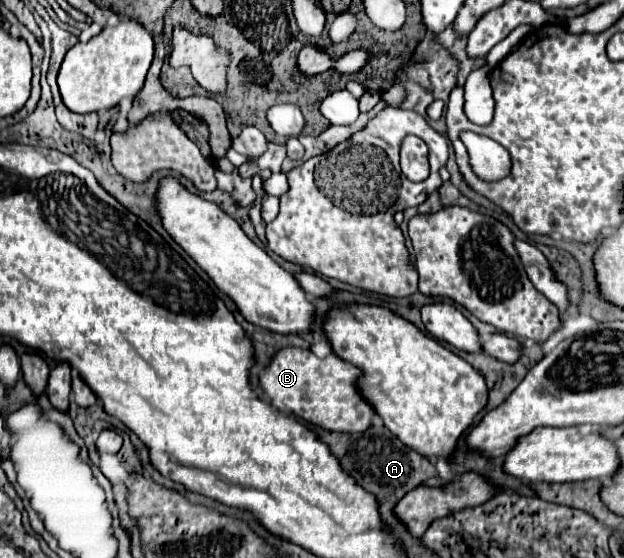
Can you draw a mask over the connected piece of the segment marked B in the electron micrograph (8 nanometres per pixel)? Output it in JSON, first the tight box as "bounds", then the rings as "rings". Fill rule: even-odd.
{"bounds":[261,347,377,433],"rings":[[[287,347],[281,349],[273,357],[271,365],[261,373],[261,387],[273,401],[281,401],[285,409],[293,411],[313,425],[329,431],[361,433],[371,427],[377,413],[375,407],[371,407],[371,403],[361,395],[357,387],[359,377],[363,377],[363,371],[339,359],[337,355],[327,355],[325,359],[319,359],[307,349]]]}

